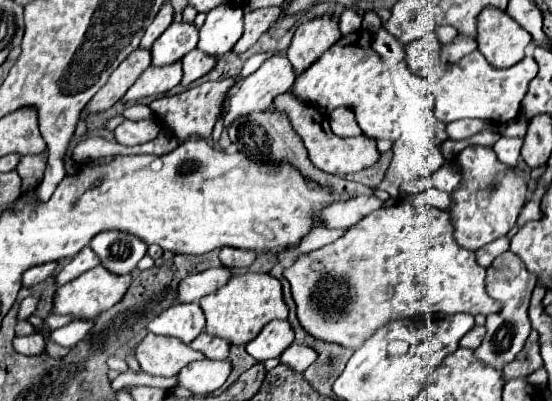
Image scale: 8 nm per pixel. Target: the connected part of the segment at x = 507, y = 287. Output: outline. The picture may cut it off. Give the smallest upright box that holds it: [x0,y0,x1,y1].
[474,252,536,370]

